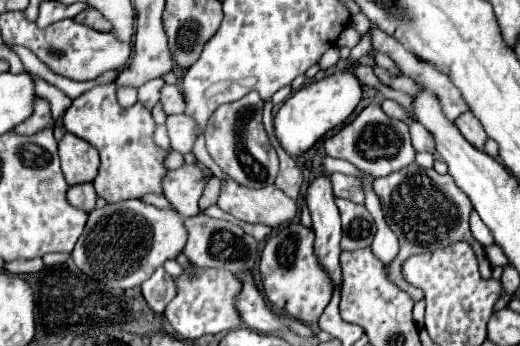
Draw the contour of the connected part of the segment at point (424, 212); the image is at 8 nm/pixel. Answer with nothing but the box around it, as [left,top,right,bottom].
[374,164,492,302]

